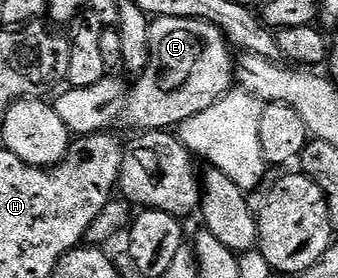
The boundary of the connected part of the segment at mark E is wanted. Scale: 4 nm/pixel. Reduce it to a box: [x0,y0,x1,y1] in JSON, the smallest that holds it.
[52,17,235,135]

